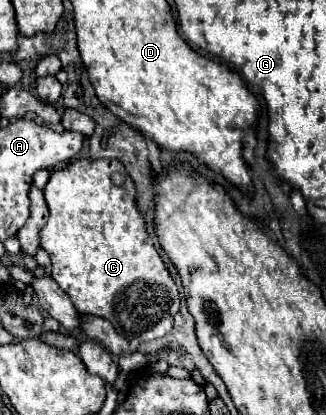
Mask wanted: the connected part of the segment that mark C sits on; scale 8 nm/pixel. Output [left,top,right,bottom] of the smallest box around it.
[40,160,180,340]

